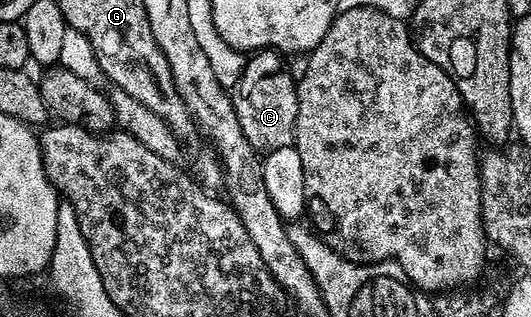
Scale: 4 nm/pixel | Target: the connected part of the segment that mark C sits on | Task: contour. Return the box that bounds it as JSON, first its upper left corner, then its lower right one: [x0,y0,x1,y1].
[231,49,298,153]

